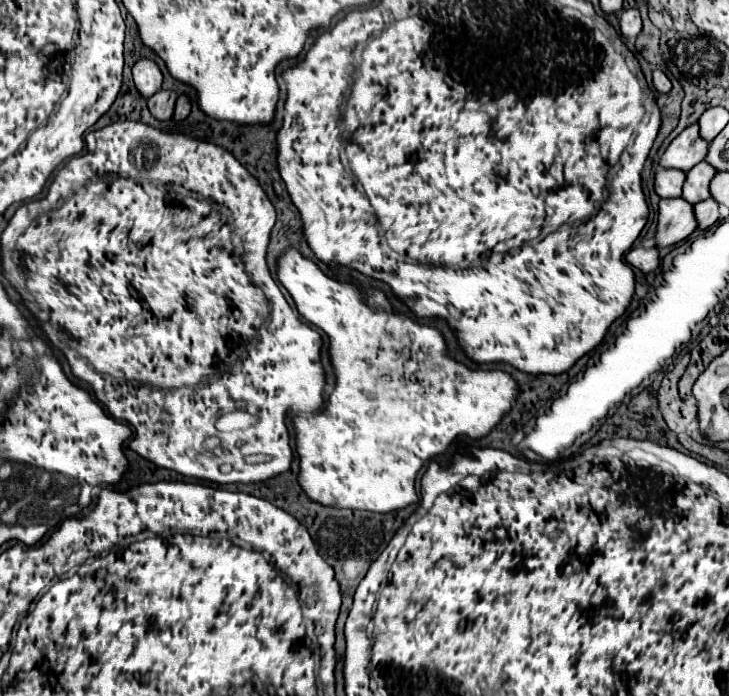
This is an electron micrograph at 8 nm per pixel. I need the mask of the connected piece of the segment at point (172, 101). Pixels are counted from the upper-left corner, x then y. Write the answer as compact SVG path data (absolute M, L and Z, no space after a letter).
M160 89L156 95L152 95L148 99L148 109L150 113L160 119L160 121L166 121L166 119L172 119L174 115L174 105L176 105L176 93L174 91L164 91Z

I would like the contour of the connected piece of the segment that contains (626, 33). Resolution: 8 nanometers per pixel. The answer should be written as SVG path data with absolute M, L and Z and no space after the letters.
M626 9L620 17L620 33L622 37L634 41L638 37L638 33L642 31L642 17L638 9Z

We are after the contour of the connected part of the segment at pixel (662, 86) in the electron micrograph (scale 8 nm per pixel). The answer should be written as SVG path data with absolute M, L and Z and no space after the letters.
M656 69L656 71L652 73L652 79L654 79L654 89L656 89L658 93L668 93L668 91L672 89L672 81L668 79L668 75L666 75L664 71Z

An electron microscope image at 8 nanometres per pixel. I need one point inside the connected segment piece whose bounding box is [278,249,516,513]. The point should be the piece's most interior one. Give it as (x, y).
(399, 402)

